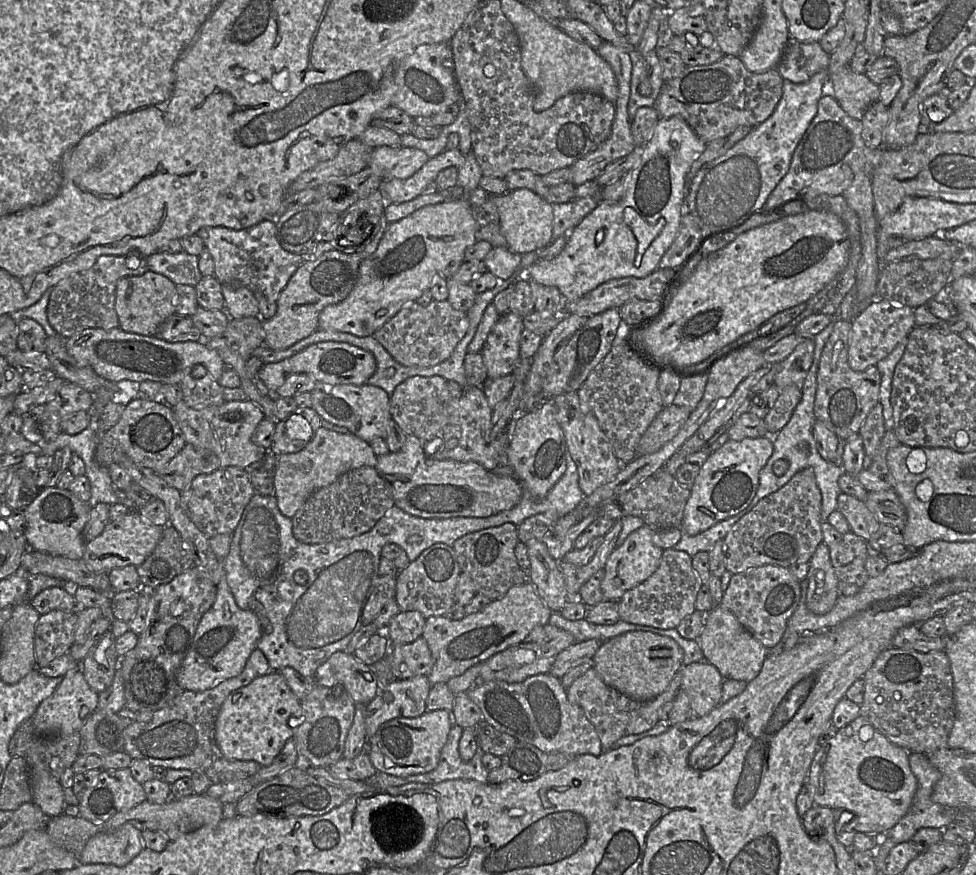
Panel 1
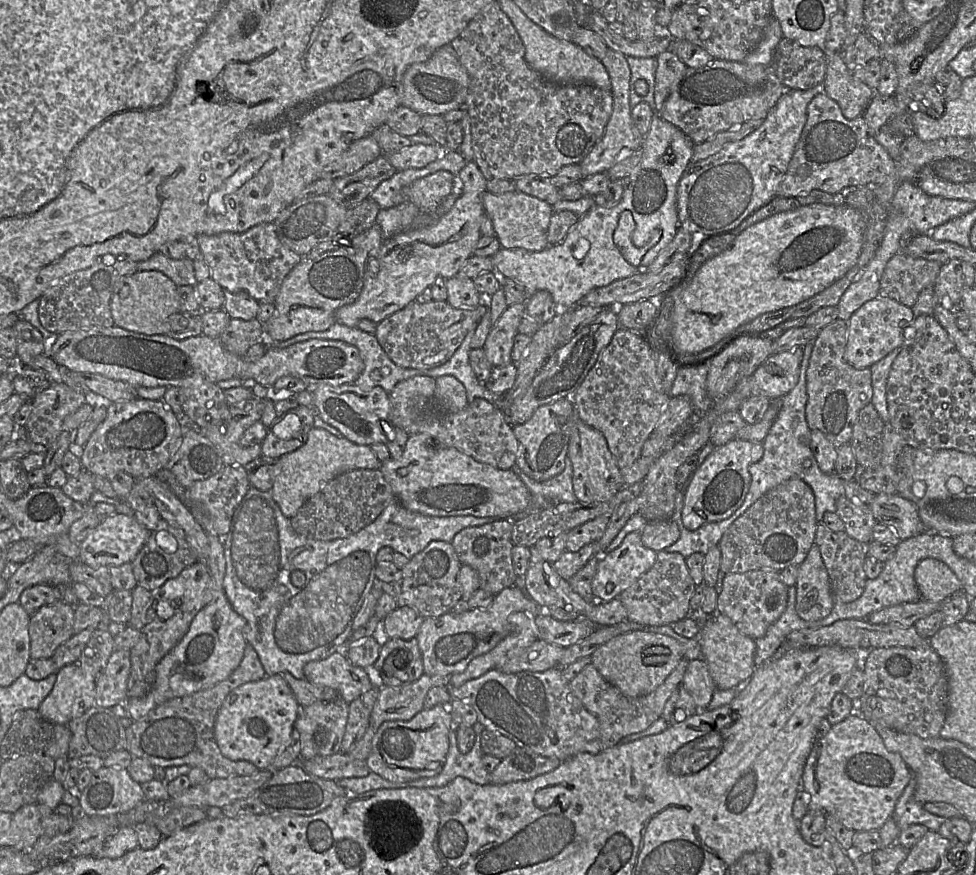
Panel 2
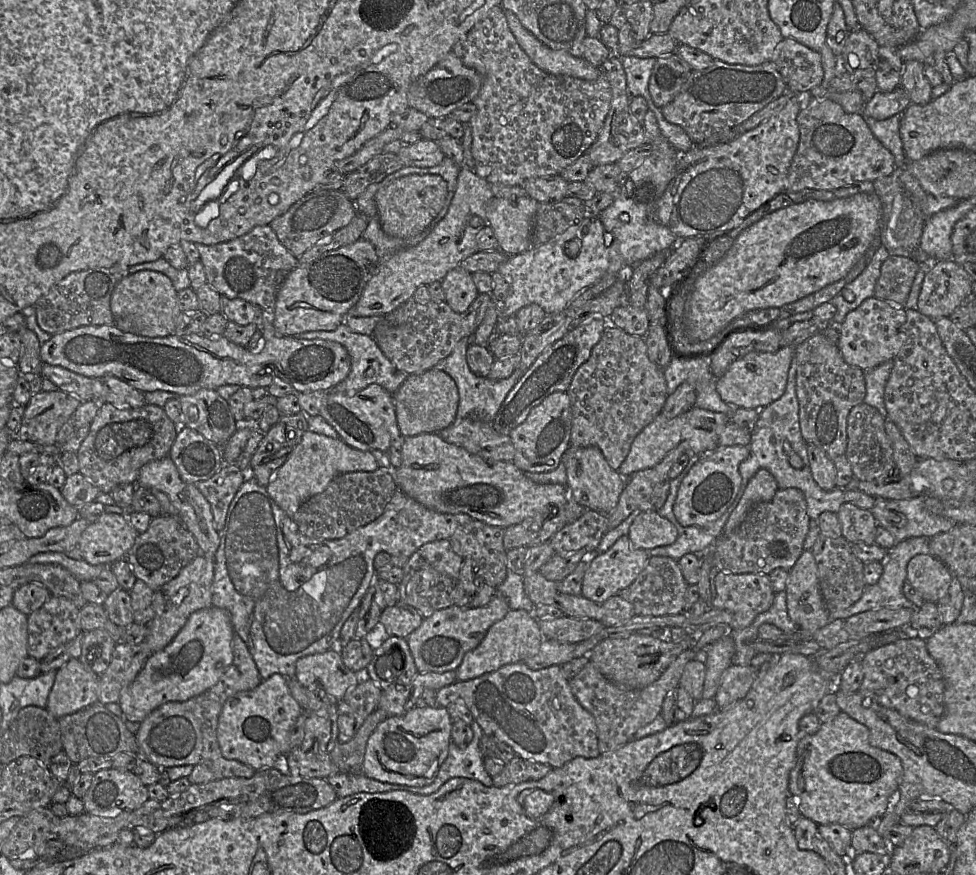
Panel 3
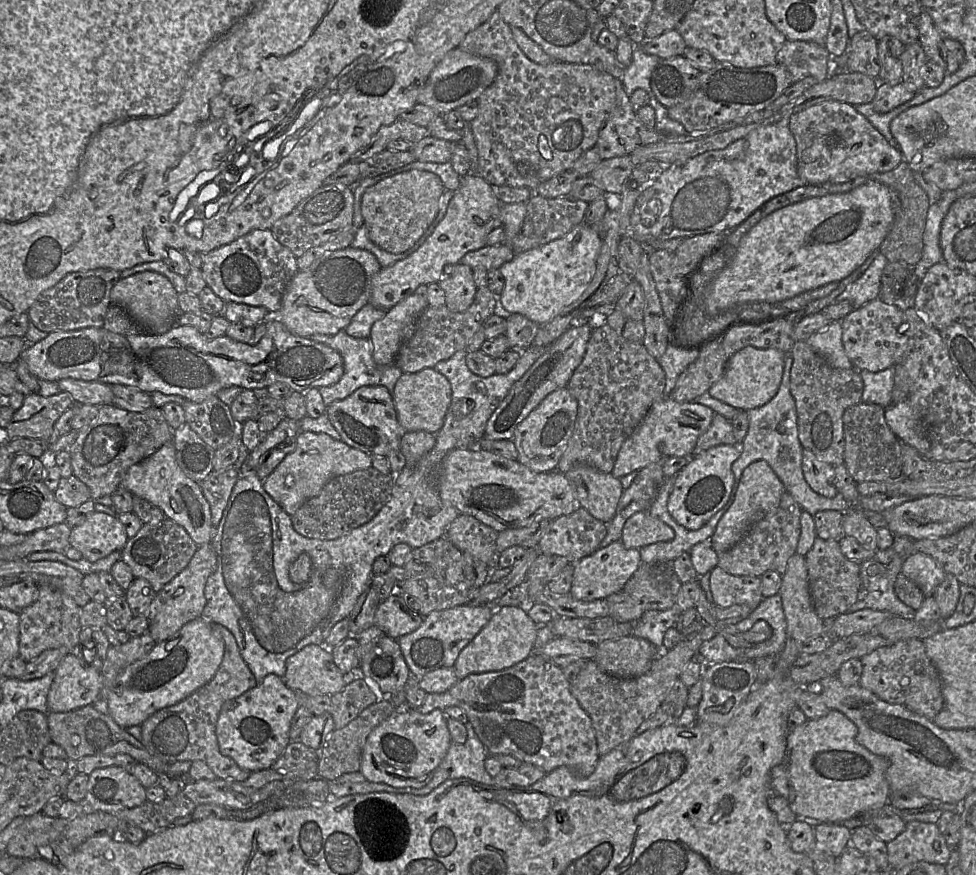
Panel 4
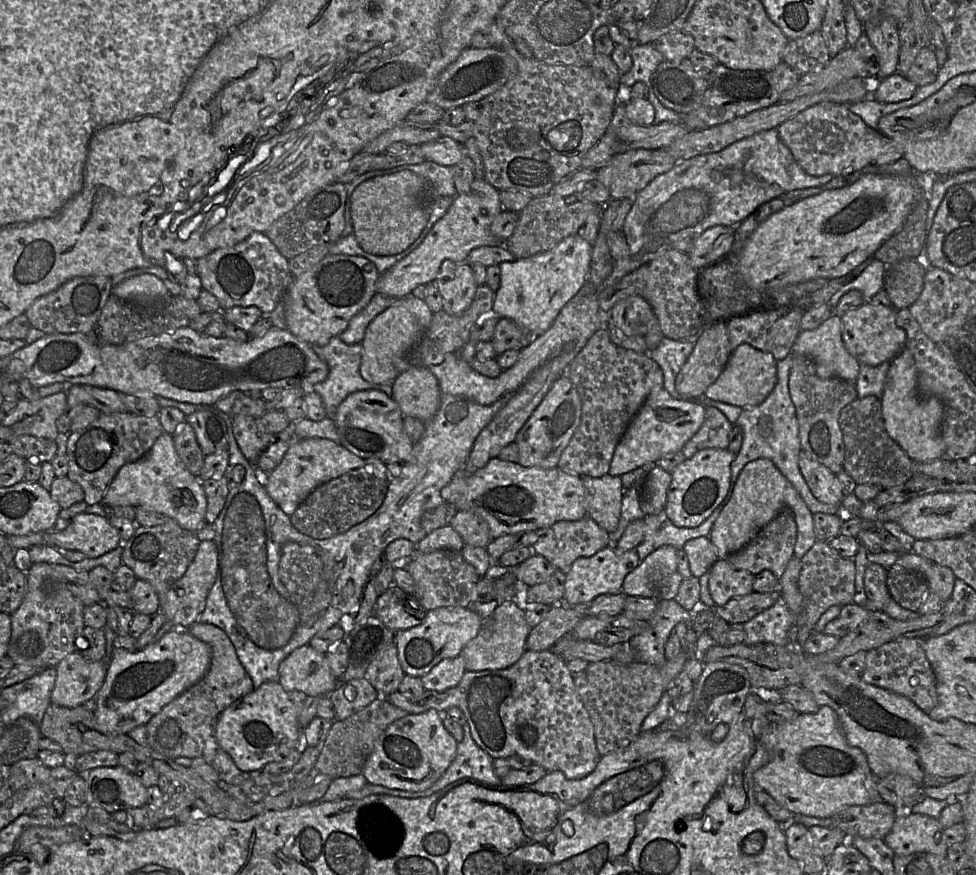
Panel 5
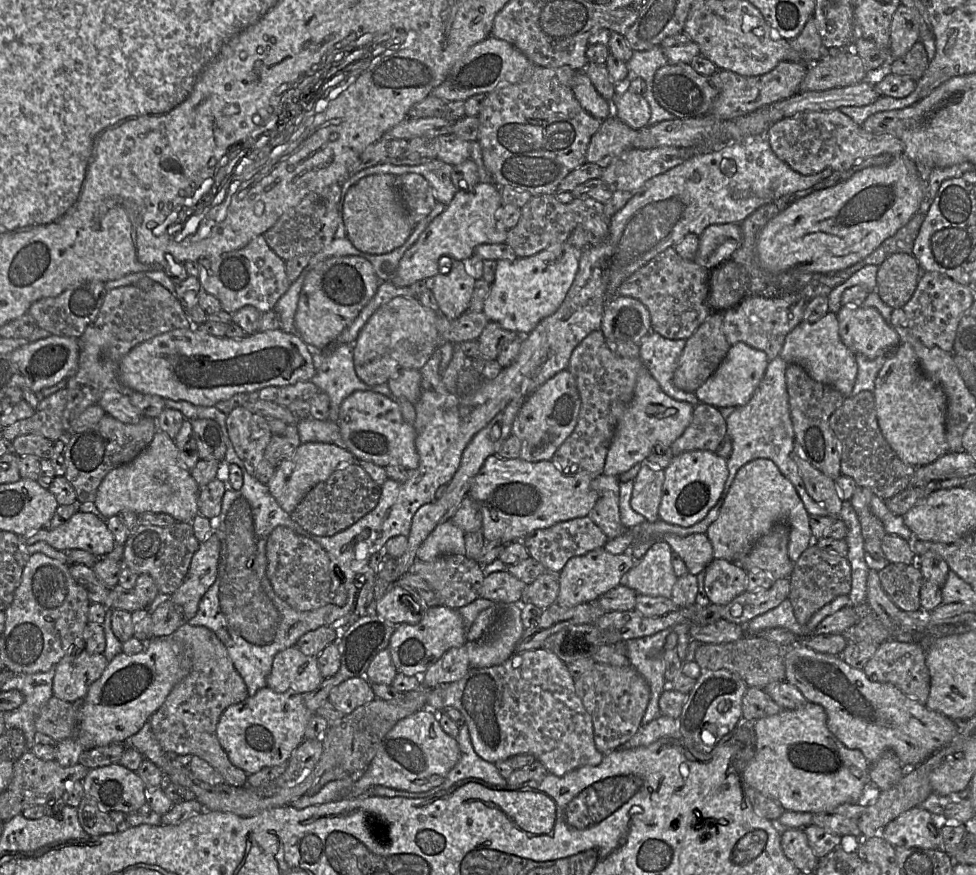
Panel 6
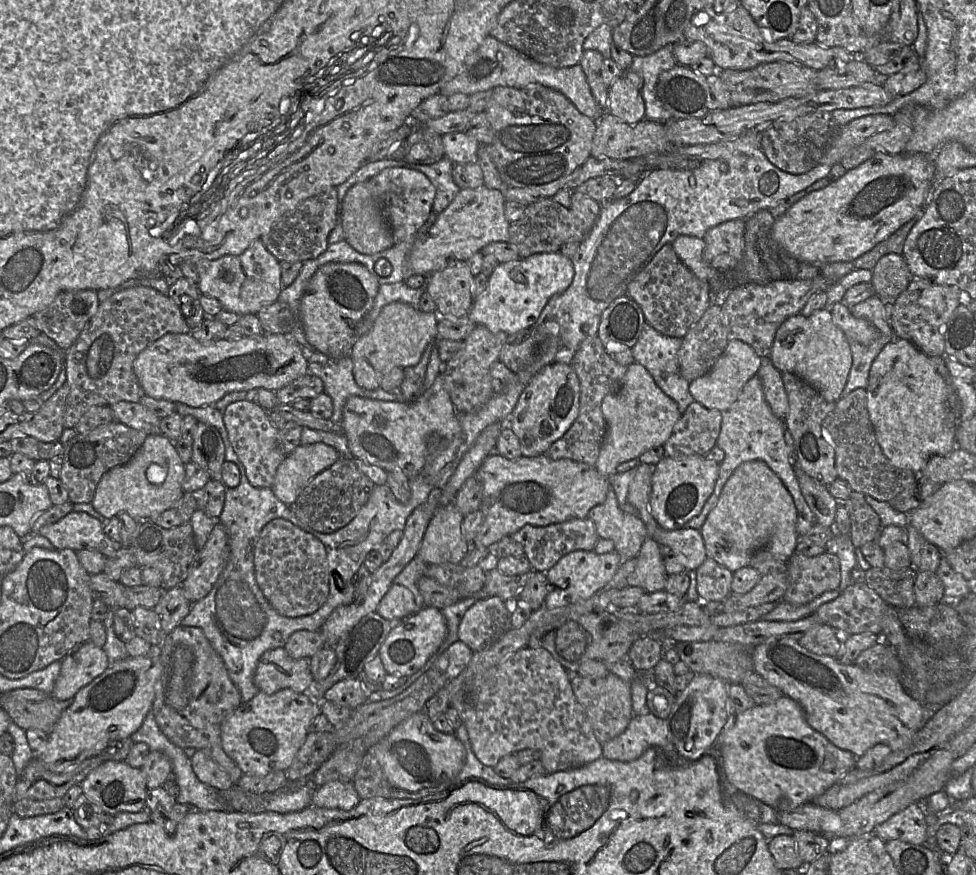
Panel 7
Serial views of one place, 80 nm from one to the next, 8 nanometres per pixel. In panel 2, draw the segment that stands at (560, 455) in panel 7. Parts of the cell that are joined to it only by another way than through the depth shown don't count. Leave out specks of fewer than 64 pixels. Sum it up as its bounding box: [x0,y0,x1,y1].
[571,328,669,469]

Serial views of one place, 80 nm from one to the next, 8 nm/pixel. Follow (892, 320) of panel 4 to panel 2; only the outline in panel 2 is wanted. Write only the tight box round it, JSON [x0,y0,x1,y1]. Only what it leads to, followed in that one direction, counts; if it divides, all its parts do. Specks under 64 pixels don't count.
[845,297,915,369]

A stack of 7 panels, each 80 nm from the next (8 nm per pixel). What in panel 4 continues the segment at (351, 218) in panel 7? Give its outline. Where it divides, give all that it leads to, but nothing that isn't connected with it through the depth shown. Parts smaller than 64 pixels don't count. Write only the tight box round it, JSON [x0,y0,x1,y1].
[361,170,445,254]

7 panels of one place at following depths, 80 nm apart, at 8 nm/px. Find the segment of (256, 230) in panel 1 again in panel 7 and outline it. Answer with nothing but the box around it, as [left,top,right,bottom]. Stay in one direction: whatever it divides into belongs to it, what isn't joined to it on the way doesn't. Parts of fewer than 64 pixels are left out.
[196,239,284,315]

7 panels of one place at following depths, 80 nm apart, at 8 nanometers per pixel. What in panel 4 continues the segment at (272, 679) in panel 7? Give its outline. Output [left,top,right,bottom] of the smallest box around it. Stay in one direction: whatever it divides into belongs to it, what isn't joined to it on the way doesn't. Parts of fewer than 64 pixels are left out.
[284,645,347,695]

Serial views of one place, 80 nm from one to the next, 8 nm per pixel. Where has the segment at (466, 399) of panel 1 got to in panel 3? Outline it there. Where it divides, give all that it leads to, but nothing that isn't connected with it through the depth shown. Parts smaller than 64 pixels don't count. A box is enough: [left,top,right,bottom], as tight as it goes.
[438,417,515,462]

